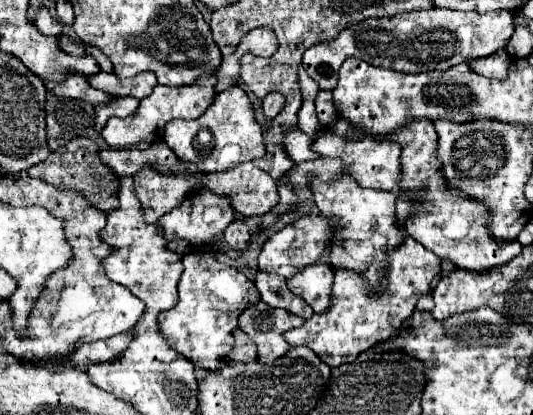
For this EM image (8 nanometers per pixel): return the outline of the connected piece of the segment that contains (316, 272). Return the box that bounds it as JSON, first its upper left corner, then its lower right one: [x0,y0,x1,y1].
[286,262,332,314]

